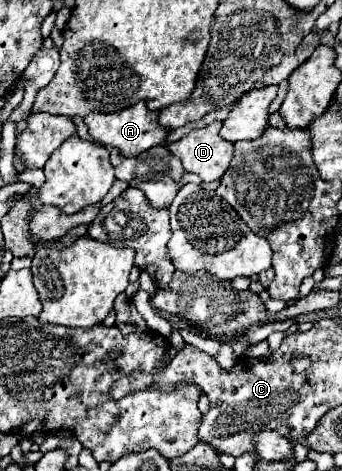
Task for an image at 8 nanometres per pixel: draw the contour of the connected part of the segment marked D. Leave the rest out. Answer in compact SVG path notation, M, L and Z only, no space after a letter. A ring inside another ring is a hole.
M220 121L202 129L192 129L178 141L168 143L168 151L176 155L188 173L200 175L202 181L216 181L224 175L232 159L232 143L218 135Z

